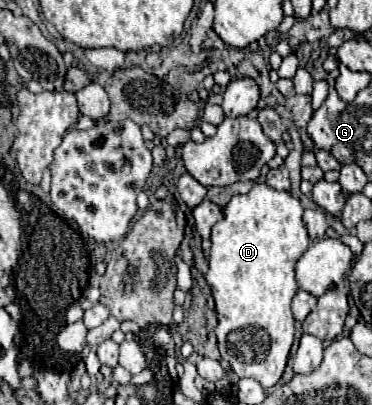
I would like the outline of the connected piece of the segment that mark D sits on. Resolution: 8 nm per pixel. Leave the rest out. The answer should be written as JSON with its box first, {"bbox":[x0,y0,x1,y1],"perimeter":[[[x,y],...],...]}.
{"bbox":[205,184,309,388],"perimeter":[[[255,184],[249,194],[233,196],[223,210],[223,220],[213,226],[209,269],[205,280],[215,298],[217,310],[217,340],[221,360],[227,360],[239,378],[253,378],[263,388],[271,388],[283,376],[289,350],[294,341],[295,319],[291,314],[291,300],[297,292],[295,262],[309,246],[309,236],[303,226],[303,206],[289,192],[273,190],[267,184]]]}

